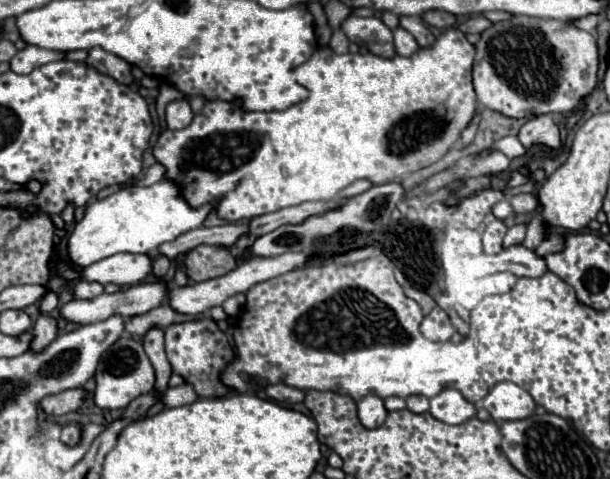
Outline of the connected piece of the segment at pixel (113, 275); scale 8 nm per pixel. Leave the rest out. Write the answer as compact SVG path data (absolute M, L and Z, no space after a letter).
M118 253L118 255L106 257L98 263L82 269L80 273L76 273L76 269L72 265L60 263L58 255L54 255L52 259L56 261L60 277L64 277L64 279L84 277L88 281L98 281L102 285L106 285L106 283L136 285L136 283L144 281L152 271L152 259L150 259L150 255L144 255L144 253Z

